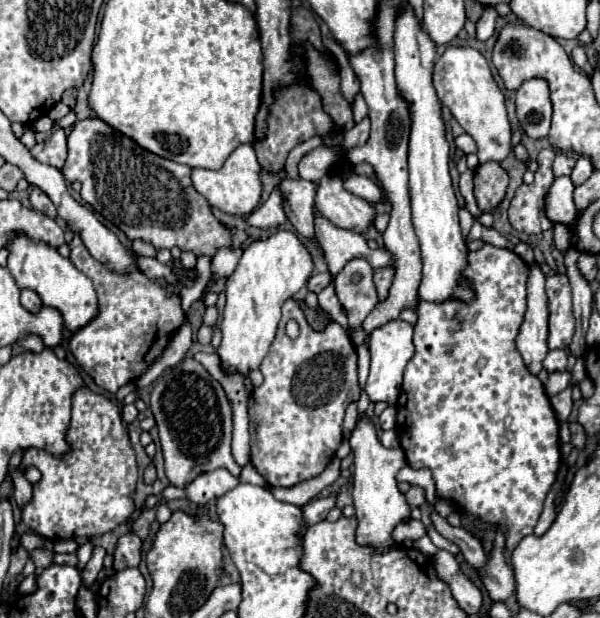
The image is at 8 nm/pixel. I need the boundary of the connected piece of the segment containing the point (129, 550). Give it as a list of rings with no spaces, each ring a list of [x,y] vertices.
[[[126,533],[118,539],[118,547],[114,551],[114,569],[126,569],[126,567],[138,567],[140,565],[140,553],[142,553],[142,541],[136,533]]]

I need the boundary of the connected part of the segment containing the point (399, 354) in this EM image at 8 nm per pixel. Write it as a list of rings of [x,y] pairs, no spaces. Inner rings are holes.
[[[394,319],[390,323],[386,323],[384,327],[376,329],[370,335],[368,347],[370,347],[372,361],[370,361],[370,375],[368,375],[368,381],[366,381],[364,391],[366,391],[368,399],[370,399],[370,403],[384,401],[384,403],[394,405],[396,399],[398,399],[398,393],[400,393],[400,385],[402,385],[402,371],[404,371],[408,359],[414,353],[412,325],[408,325],[408,323],[400,321],[400,319]]]

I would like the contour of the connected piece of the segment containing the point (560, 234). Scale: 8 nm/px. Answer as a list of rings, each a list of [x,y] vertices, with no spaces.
[[[556,225],[554,227],[554,245],[558,251],[564,251],[570,247],[570,231],[566,225]]]

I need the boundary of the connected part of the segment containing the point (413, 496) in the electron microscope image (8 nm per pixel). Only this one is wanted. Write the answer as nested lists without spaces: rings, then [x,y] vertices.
[[[410,487],[408,493],[406,493],[406,501],[408,505],[414,509],[414,507],[420,507],[426,499],[424,499],[424,491],[420,487]]]

